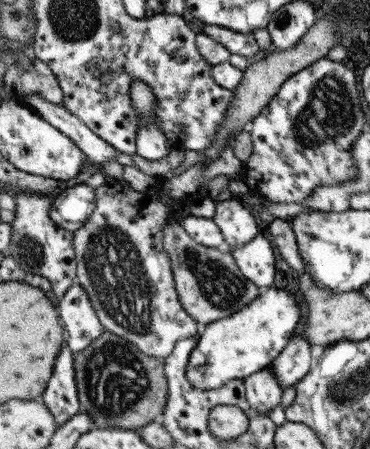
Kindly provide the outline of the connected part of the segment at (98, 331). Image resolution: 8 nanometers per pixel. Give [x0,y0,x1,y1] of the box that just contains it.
[59,283,104,351]

